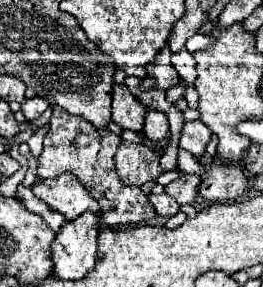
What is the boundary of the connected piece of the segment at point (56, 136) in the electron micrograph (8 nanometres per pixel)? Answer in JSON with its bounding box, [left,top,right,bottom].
[37,107,155,225]

